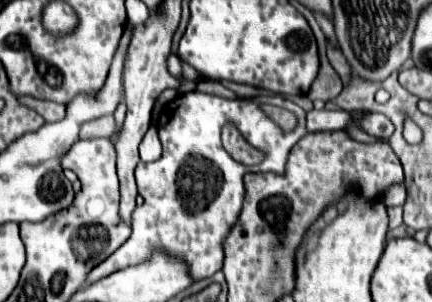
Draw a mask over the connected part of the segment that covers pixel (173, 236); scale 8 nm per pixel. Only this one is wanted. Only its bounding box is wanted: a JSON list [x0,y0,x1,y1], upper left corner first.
[87,92,307,284]

